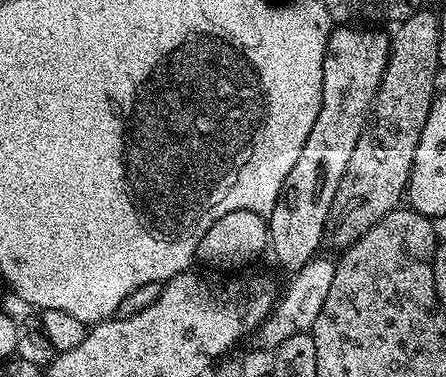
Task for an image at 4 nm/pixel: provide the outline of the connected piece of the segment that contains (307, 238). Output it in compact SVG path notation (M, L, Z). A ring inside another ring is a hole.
M340 24L333 29L328 38L328 47L324 53L322 64L322 104L318 112L318 120L314 120L314 128L310 128L310 136L306 136L306 144L302 144L302 152L290 168L290 176L282 184L280 194L271 214L267 215L270 250L276 253L280 266L287 272L301 270L311 259L317 257L316 250L326 238L328 217L334 204L334 196L338 186L342 184L342 176L346 176L346 164L350 156L354 156L354 144L368 127L368 119L372 112L372 101L378 92L378 84L382 80L382 72L386 72L388 53L392 47L389 35L383 34L380 28L357 28L352 24Z

